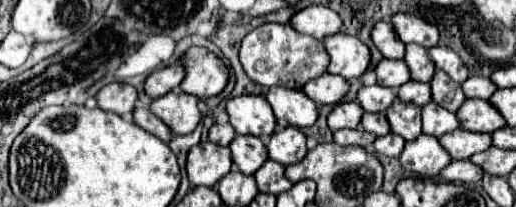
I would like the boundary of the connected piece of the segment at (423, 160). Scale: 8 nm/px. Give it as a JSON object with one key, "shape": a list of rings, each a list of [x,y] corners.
{"shape":[[[425,133],[413,141],[407,141],[399,157],[399,163],[405,171],[413,171],[423,177],[437,177],[449,161],[451,157],[445,153],[445,149],[441,149],[439,141]]]}

